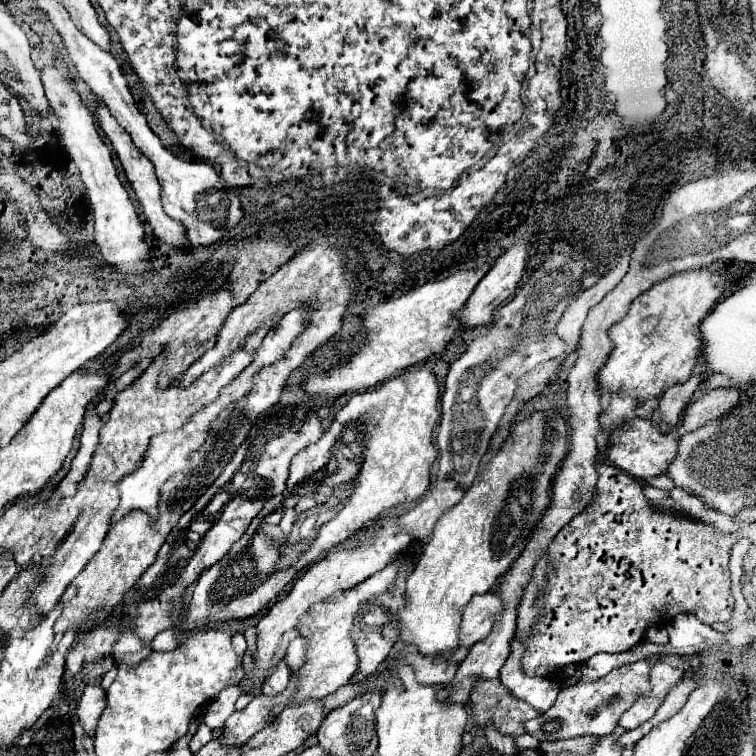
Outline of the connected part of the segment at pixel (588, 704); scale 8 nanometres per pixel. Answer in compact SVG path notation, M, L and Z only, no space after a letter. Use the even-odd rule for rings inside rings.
M638 660L634 664L614 668L608 676L600 678L598 682L582 682L580 680L578 684L564 686L558 692L558 698L552 704L552 708L546 710L542 716L526 722L526 730L530 736L538 738L540 742L556 742L556 740L584 736L584 734L606 736L616 728L620 716L632 706L634 698L638 698L638 694L644 694L650 688L648 672L650 672L648 662ZM544 730L548 730L548 736Z

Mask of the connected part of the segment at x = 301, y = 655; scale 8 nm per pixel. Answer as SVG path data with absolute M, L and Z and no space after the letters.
M302 638L292 640L290 646L288 646L285 659L287 664L290 664L292 668L296 668L298 664L302 664L306 660L306 642Z

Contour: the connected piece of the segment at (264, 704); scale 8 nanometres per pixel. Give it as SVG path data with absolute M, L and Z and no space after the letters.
M290 680L288 688L278 694L278 696L256 696L244 710L234 712L222 726L222 736L218 738L222 746L234 746L234 744L242 744L246 742L250 736L254 736L258 730L262 730L268 720L268 712L272 710L274 704L288 704L290 702L290 694L294 692L294 680Z

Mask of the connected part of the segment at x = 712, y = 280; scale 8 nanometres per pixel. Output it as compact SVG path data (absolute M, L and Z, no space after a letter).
M702 268L700 272L686 270L680 274L674 274L662 282L654 284L644 294L640 294L632 302L624 320L610 328L610 338L612 338L614 346L612 346L604 366L596 374L598 390L606 392L606 394L626 394L642 404L650 398L662 396L670 386L684 384L692 376L692 368L696 366L698 350L702 344L698 326L700 326L702 318L706 318L706 314L710 314L710 310L714 308L714 304L718 302L718 298L722 294L724 294L724 278L720 274L718 276L712 274L706 268Z

